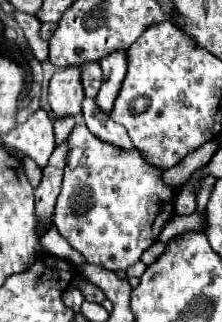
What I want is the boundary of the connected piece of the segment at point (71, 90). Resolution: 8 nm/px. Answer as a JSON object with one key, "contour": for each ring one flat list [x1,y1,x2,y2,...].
{"contour":[[65,67,59,69,49,83,49,105,57,117,61,115,77,115,81,113,81,103,85,99,81,69]]}

